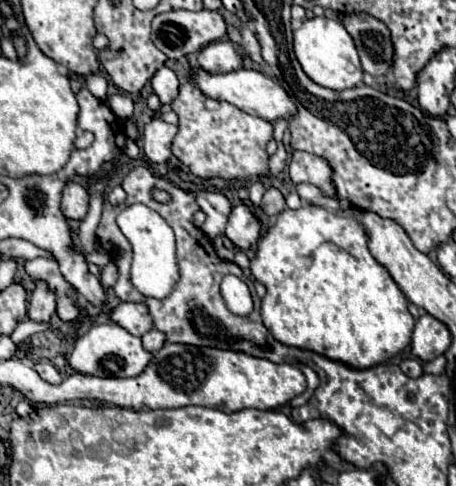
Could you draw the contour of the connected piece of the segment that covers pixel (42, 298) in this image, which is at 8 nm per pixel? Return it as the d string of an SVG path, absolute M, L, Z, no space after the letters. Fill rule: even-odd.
M37 282L35 292L31 294L31 302L29 302L27 316L29 316L33 322L49 322L49 318L51 318L53 312L55 312L53 292L47 290L45 282Z

